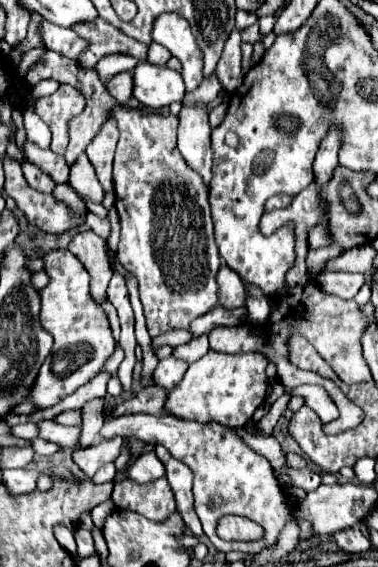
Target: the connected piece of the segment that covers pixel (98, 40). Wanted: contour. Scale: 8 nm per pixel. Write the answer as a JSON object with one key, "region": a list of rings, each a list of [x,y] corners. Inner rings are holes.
{"region":[[[95,19],[91,23],[79,23],[73,25],[73,30],[85,41],[89,41],[89,47],[83,51],[77,60],[78,65],[85,69],[93,69],[101,57],[111,53],[123,53],[137,57],[139,61],[147,59],[147,45],[141,45],[139,41],[133,41],[113,25],[109,25],[103,19]]]}

